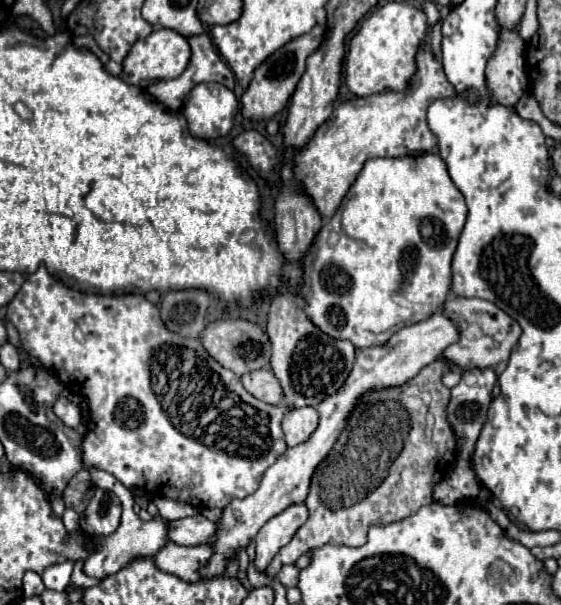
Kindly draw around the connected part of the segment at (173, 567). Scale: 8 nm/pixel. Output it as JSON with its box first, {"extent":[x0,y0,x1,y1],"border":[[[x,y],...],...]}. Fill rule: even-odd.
{"extent":[151,543,211,583],"border":[[[167,543],[151,559],[155,561],[155,565],[161,571],[173,573],[183,581],[197,583],[199,579],[195,579],[195,567],[199,567],[199,563],[203,563],[203,559],[207,559],[207,555],[211,555],[211,547],[207,547],[207,545],[181,547],[175,543]]]}

